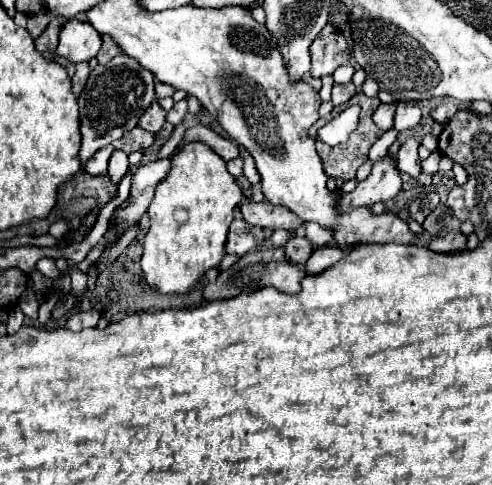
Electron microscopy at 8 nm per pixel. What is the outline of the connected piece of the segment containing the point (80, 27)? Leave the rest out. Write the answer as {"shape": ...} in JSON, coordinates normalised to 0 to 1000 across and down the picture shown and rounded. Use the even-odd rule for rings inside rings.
{"shape":[[[142,39],[122,60],[122,85],[114,109],[89,109],[89,118],[93,122],[130,118],[154,134],[195,118],[203,93],[207,93],[203,68],[195,68],[195,60],[187,60],[183,47]]]}

